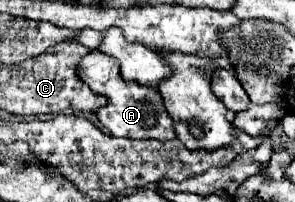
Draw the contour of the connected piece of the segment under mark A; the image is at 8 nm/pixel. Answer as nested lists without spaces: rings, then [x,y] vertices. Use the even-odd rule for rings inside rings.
[[[92,50],[86,54],[82,62],[76,64],[76,74],[82,78],[84,84],[90,86],[90,90],[98,96],[108,98],[108,104],[104,108],[96,110],[98,120],[102,122],[104,128],[110,130],[112,136],[118,138],[156,138],[156,140],[172,140],[176,138],[174,134],[174,122],[170,120],[162,96],[154,92],[154,88],[142,88],[142,84],[130,84],[122,80],[118,60],[112,56],[106,56],[100,50]]]

